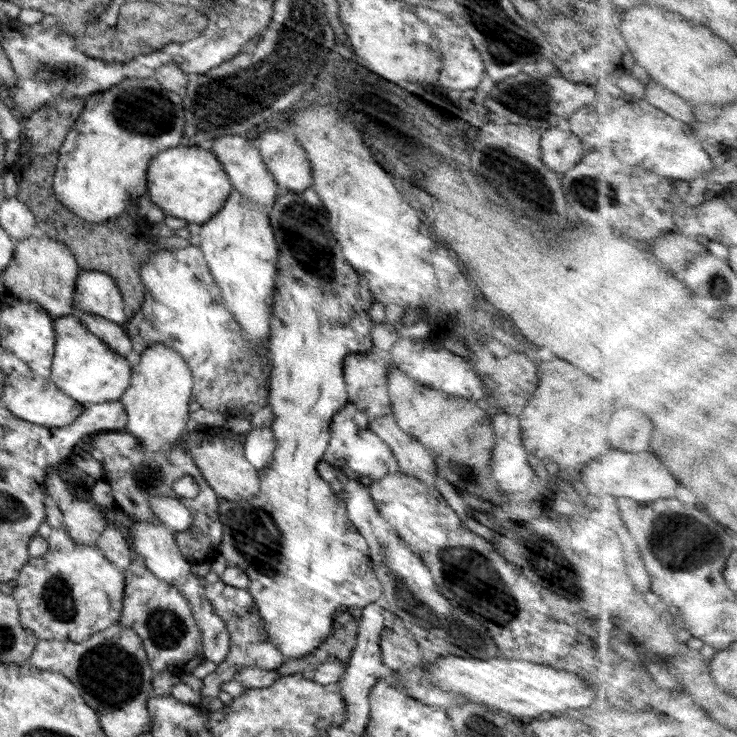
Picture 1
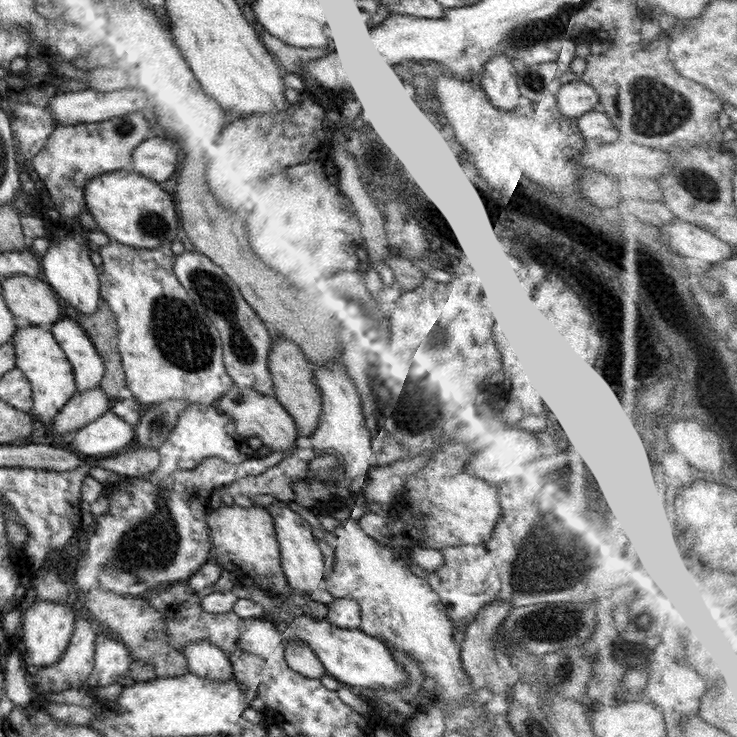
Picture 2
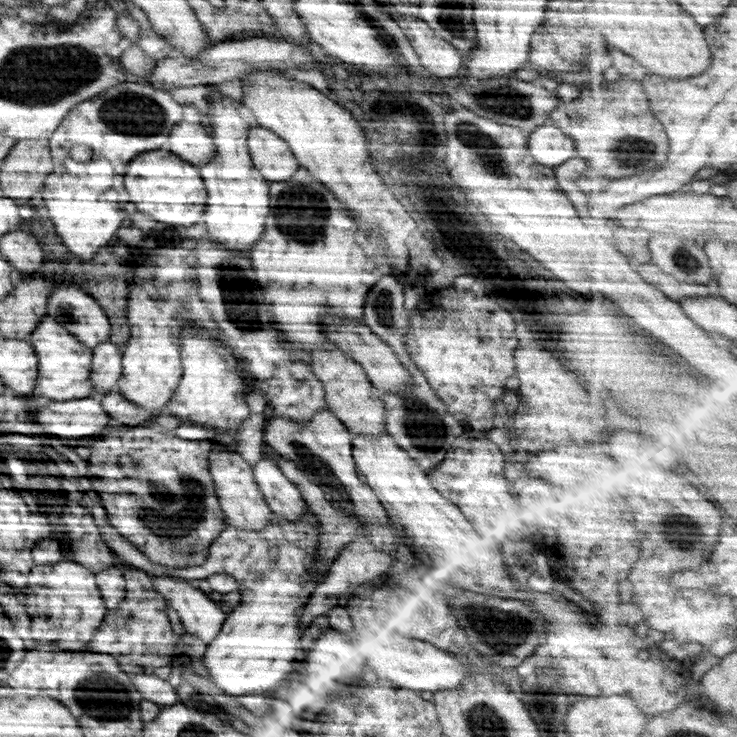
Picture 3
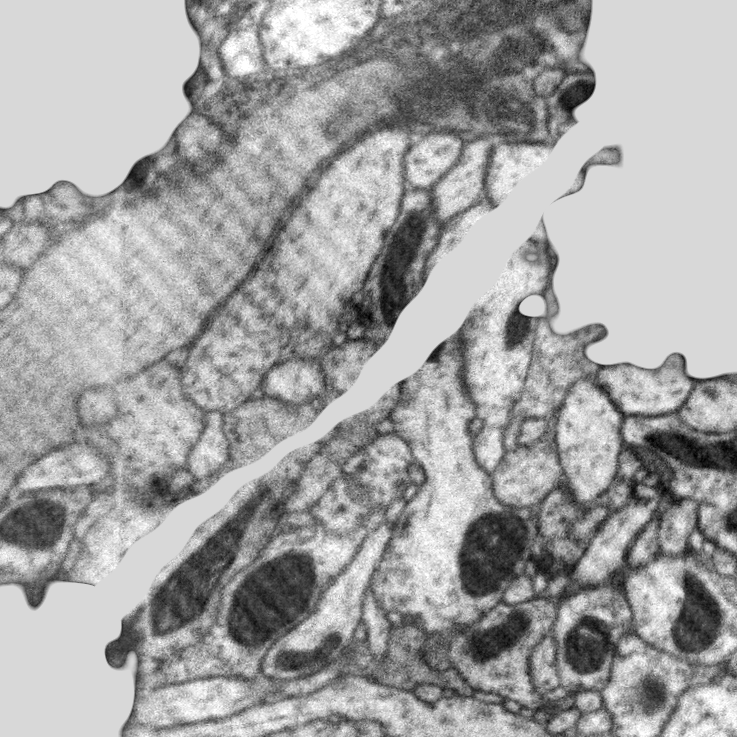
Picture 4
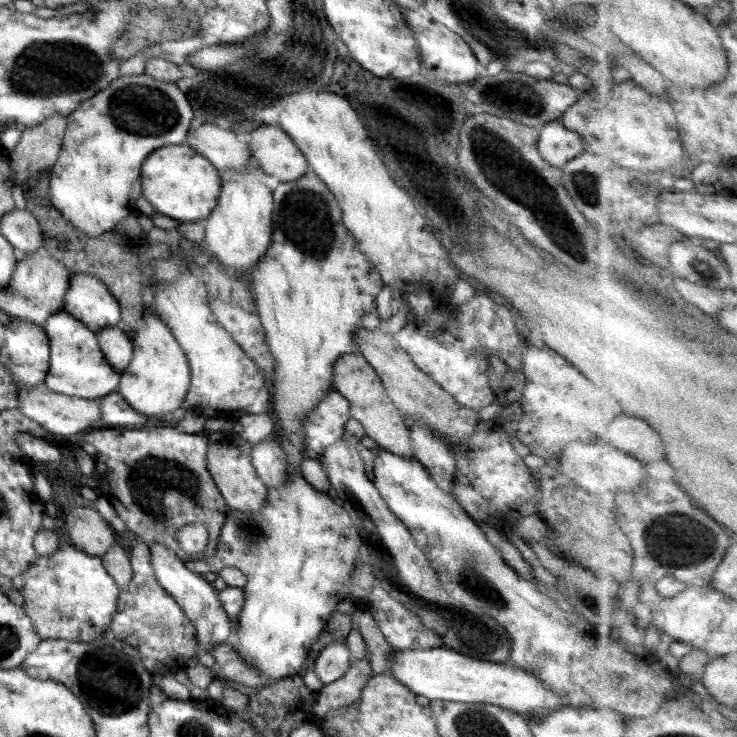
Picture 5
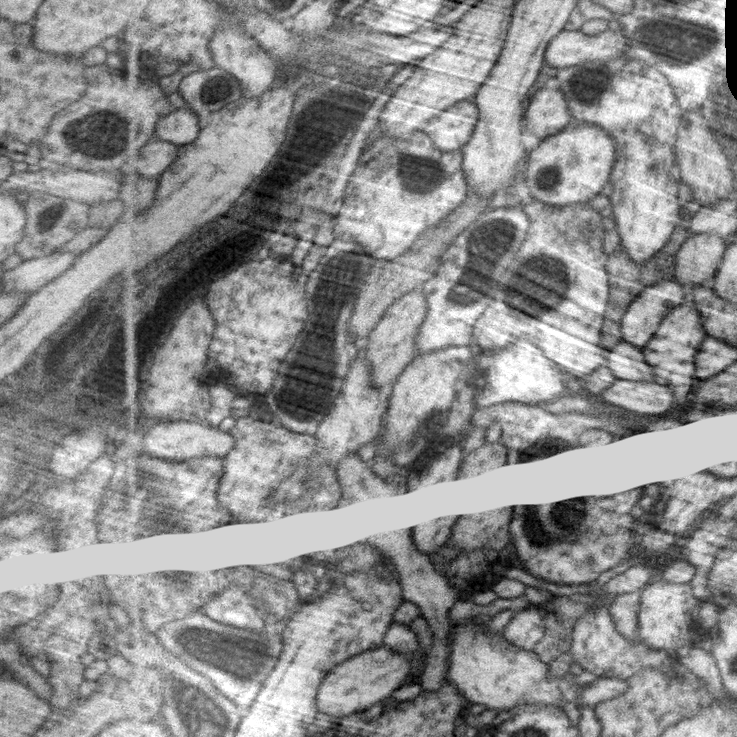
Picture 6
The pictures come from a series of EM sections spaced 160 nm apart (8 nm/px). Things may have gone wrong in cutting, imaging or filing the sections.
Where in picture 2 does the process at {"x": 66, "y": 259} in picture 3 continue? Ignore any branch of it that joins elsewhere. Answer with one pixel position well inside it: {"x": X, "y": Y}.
{"x": 102, "y": 329}

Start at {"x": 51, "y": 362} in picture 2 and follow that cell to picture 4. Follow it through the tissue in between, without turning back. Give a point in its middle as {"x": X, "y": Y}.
{"x": 652, "y": 379}

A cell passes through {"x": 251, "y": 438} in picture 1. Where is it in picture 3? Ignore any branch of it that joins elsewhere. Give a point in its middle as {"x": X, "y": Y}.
{"x": 284, "y": 497}

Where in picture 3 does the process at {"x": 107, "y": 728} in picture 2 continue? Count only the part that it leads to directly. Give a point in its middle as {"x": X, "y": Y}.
{"x": 259, "y": 651}

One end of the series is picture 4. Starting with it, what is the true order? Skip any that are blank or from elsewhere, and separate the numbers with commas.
4, 1, 5, 3, 6, 2

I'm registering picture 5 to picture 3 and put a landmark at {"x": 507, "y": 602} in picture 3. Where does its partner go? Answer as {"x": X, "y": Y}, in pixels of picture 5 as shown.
{"x": 500, "y": 608}

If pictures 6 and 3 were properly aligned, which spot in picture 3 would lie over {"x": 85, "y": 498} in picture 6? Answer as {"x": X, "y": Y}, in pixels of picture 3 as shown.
{"x": 656, "y": 504}

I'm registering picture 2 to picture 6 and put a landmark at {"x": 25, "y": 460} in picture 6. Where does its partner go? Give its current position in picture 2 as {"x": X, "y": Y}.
{"x": 733, "y": 438}

